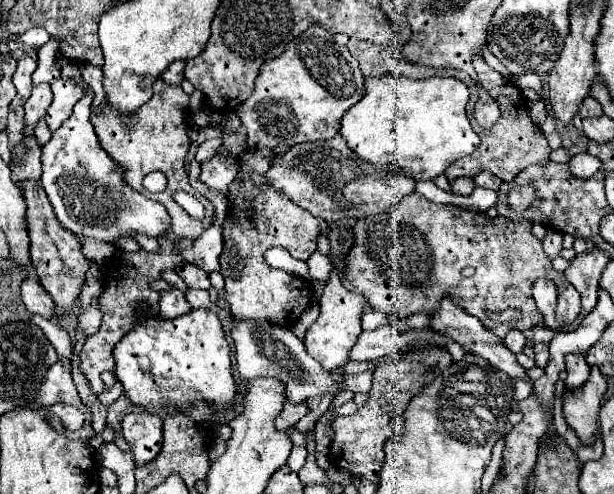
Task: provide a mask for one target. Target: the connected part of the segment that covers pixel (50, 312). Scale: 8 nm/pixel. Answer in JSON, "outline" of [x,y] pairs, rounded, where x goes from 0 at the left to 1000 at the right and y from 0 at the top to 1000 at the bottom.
{"outline":[[[57,563],[41,567],[34,579],[34,603],[44,628],[50,628],[54,636],[64,636],[70,644],[90,644],[90,611],[77,595],[77,587],[64,575],[64,567]]]}

